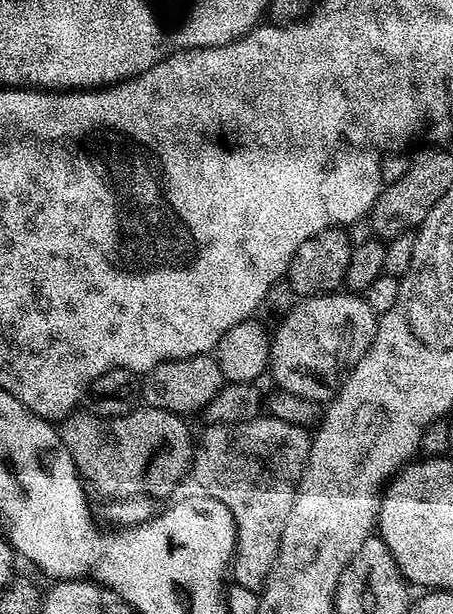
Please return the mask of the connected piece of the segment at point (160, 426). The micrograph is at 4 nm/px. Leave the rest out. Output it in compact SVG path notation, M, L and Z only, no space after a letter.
M138 407L132 409L132 411L129 413L119 415L118 417L100 417L99 415L95 415L94 413L88 411L74 411L60 422L59 432L61 434L61 438L63 439L63 443L67 447L67 451L71 455L71 459L75 463L77 472L81 474L82 478L84 478L84 480L88 482L90 486L93 484L99 492L106 493L106 498L116 499L119 497L152 497L154 499L160 499L160 497L167 496L168 493L180 483L181 476L183 476L184 473L186 476L187 470L191 465L191 454L195 448L195 437L194 434L189 434L188 427L181 421L184 420L182 420L182 418L176 413L172 413L171 411L163 411L162 409L150 409L148 407Z

